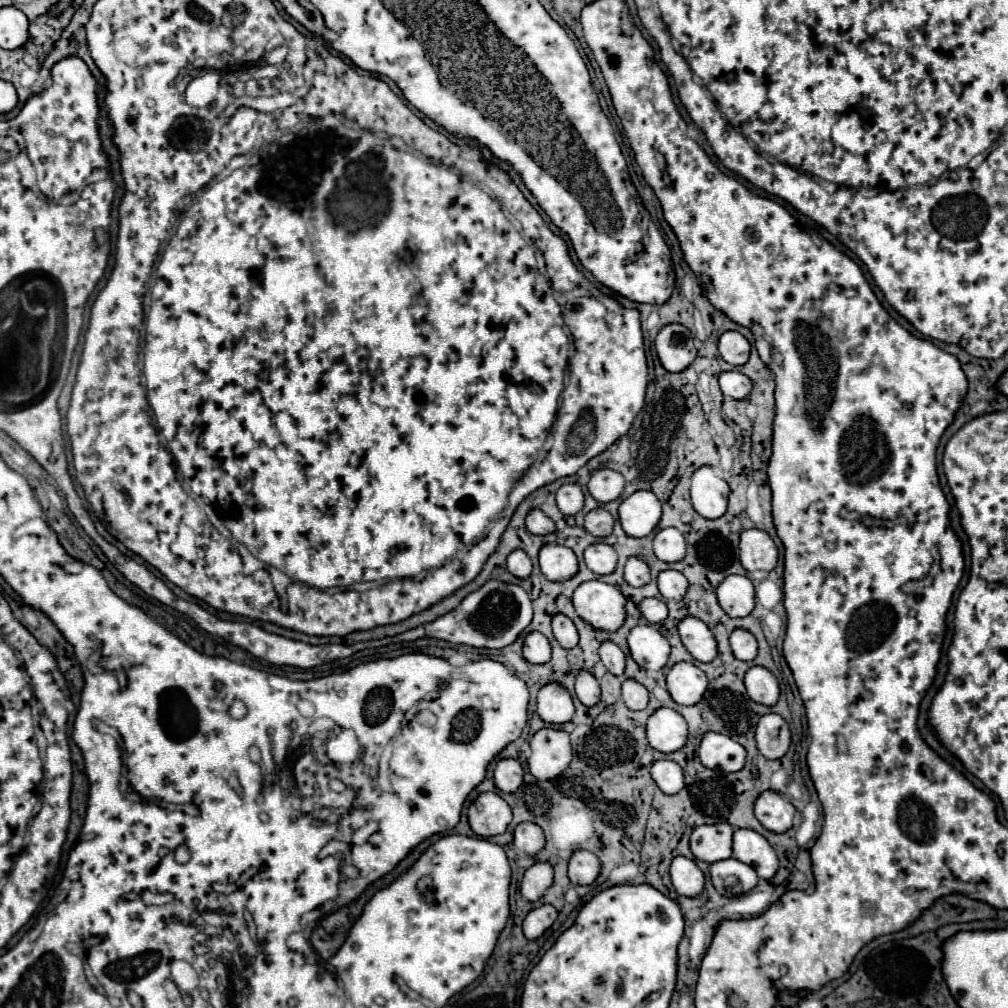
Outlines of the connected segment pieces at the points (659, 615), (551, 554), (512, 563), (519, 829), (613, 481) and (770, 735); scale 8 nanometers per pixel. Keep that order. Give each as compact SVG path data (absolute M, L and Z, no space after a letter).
M648 597L648 599L640 601L640 613L642 613L642 617L646 617L648 623L660 623L668 617L668 607L664 601Z
M546 543L538 553L538 561L542 575L552 581L570 579L578 571L578 559L574 551L558 543Z
M520 549L512 551L512 553L508 555L506 563L508 563L508 571L510 571L514 577L518 577L518 579L526 579L526 577L530 575L530 571L532 571L532 563L530 563L528 555L526 555L524 551L520 551Z
M520 823L514 829L514 845L526 855L536 855L544 845L544 831L536 823Z
M598 469L590 475L588 491L598 503L608 503L620 497L624 489L624 477L612 469Z
M776 713L762 715L760 723L756 725L756 743L758 743L758 751L764 757L780 759L790 747L788 723Z

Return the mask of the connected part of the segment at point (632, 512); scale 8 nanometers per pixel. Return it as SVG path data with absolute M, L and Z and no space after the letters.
M636 491L620 503L618 519L630 537L648 535L660 521L662 507L652 491Z

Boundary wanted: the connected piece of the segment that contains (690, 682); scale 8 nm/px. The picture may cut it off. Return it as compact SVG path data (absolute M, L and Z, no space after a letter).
M680 661L670 669L666 683L672 699L680 705L698 703L708 687L708 679L704 671L686 661Z

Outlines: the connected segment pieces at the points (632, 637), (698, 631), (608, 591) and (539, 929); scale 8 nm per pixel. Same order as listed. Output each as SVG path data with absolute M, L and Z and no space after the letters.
M636 625L628 635L628 647L634 661L646 671L660 671L670 655L668 641L652 625Z
M692 615L684 617L678 623L678 633L684 647L692 653L694 659L708 663L716 657L716 639L702 619L696 619Z
M584 581L574 591L574 609L596 629L614 631L624 623L624 595L604 581Z
M552 905L534 907L534 909L524 917L524 923L522 923L524 937L526 937L526 939L536 939L536 937L540 937L540 935L556 921L556 915L558 915L558 911L556 911Z

